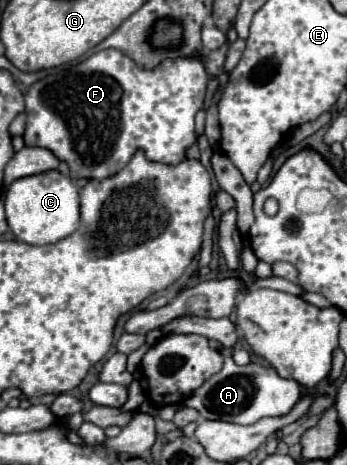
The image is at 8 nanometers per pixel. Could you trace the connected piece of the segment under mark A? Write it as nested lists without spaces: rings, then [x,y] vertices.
[[[225,350],[225,364],[223,368],[213,374],[199,390],[195,390],[187,400],[185,406],[195,408],[201,418],[205,420],[225,420],[235,424],[255,424],[259,418],[267,416],[283,416],[287,414],[301,398],[299,382],[291,378],[281,378],[275,368],[263,364],[247,364],[237,366],[229,350]]]

